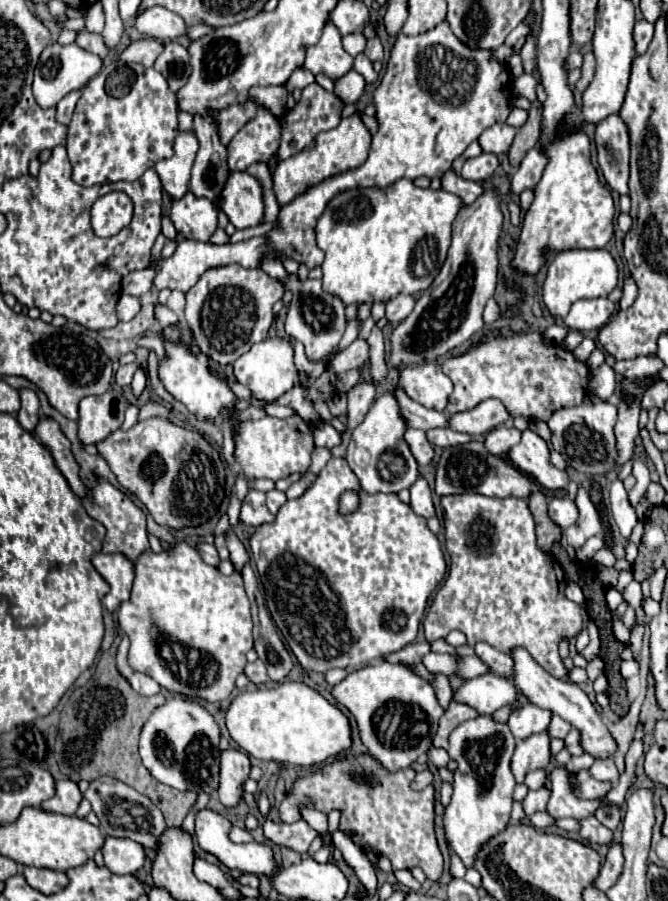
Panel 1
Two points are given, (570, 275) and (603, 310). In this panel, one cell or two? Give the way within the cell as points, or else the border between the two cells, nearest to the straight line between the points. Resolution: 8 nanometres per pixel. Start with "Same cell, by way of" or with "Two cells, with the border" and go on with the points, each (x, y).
Two cells, with the border (561, 321), (565, 319), (565, 317), (569, 313), (569, 310), (571, 309), (571, 306), (575, 302), (577, 302), (577, 300), (607, 297)

